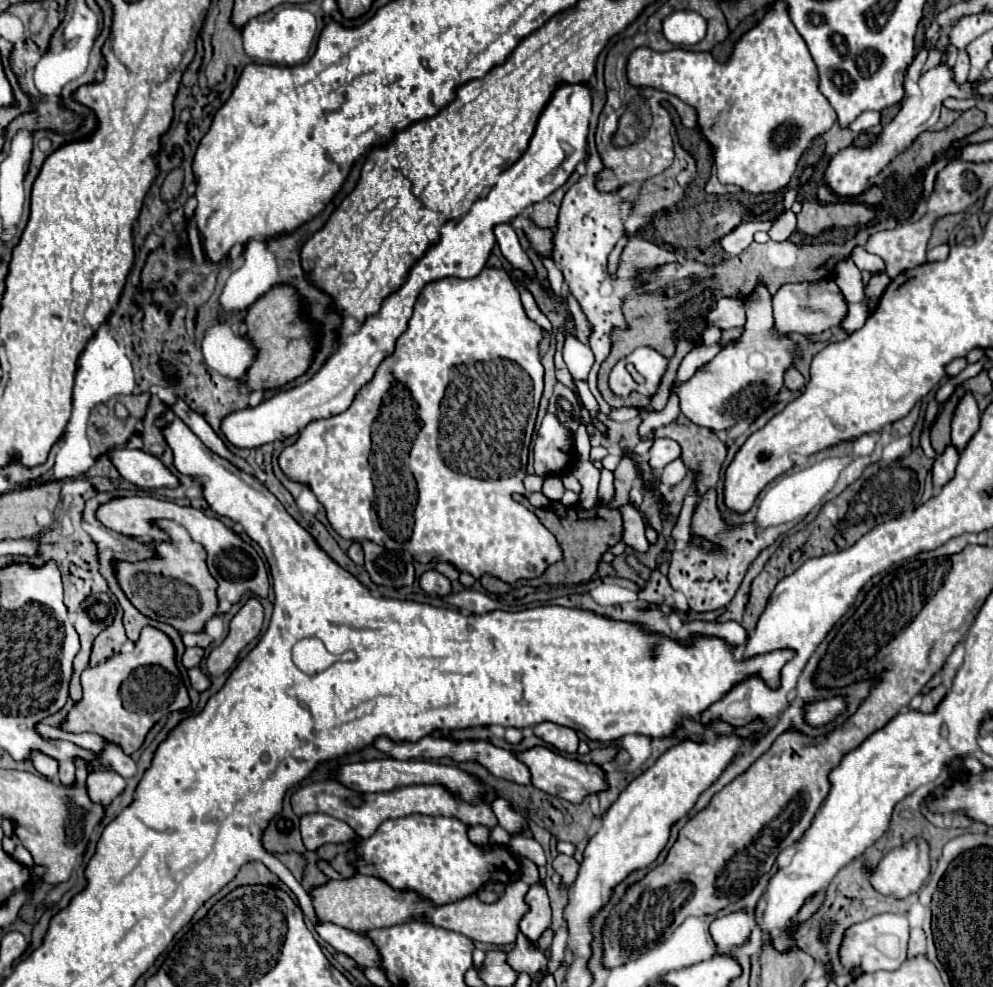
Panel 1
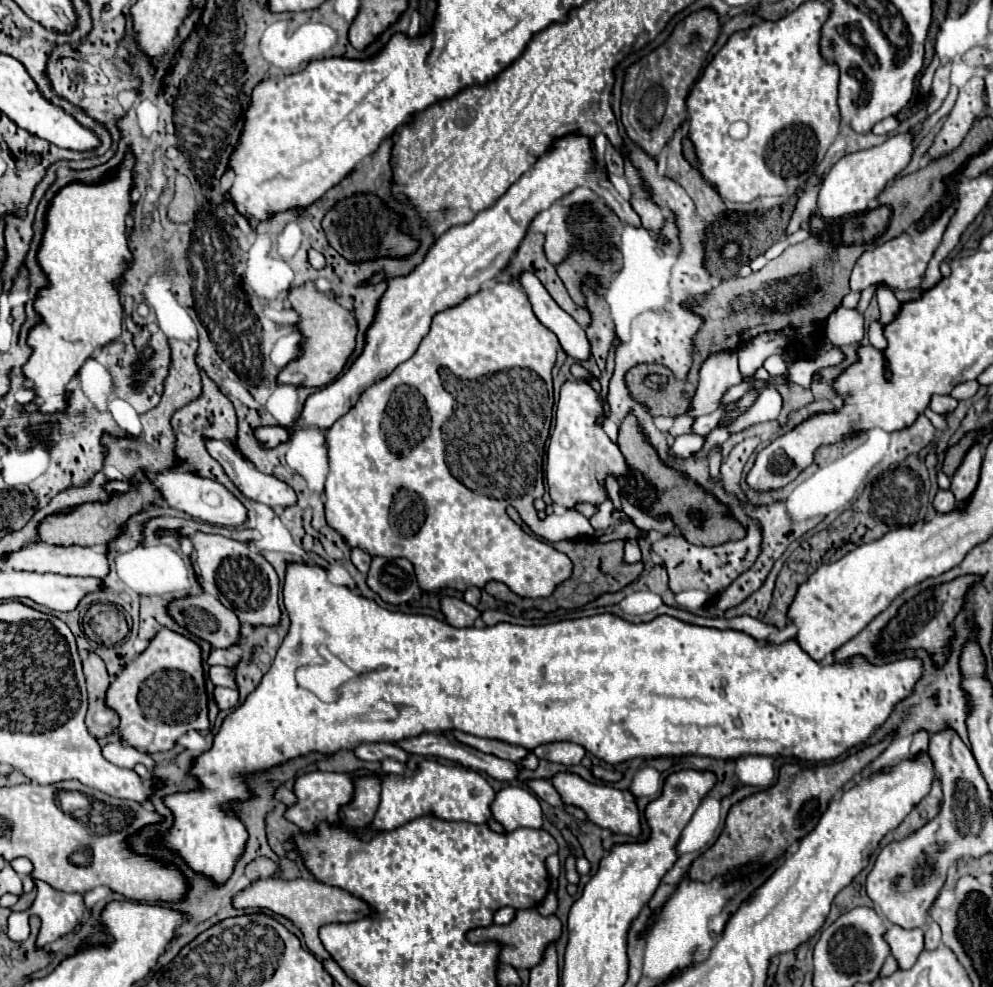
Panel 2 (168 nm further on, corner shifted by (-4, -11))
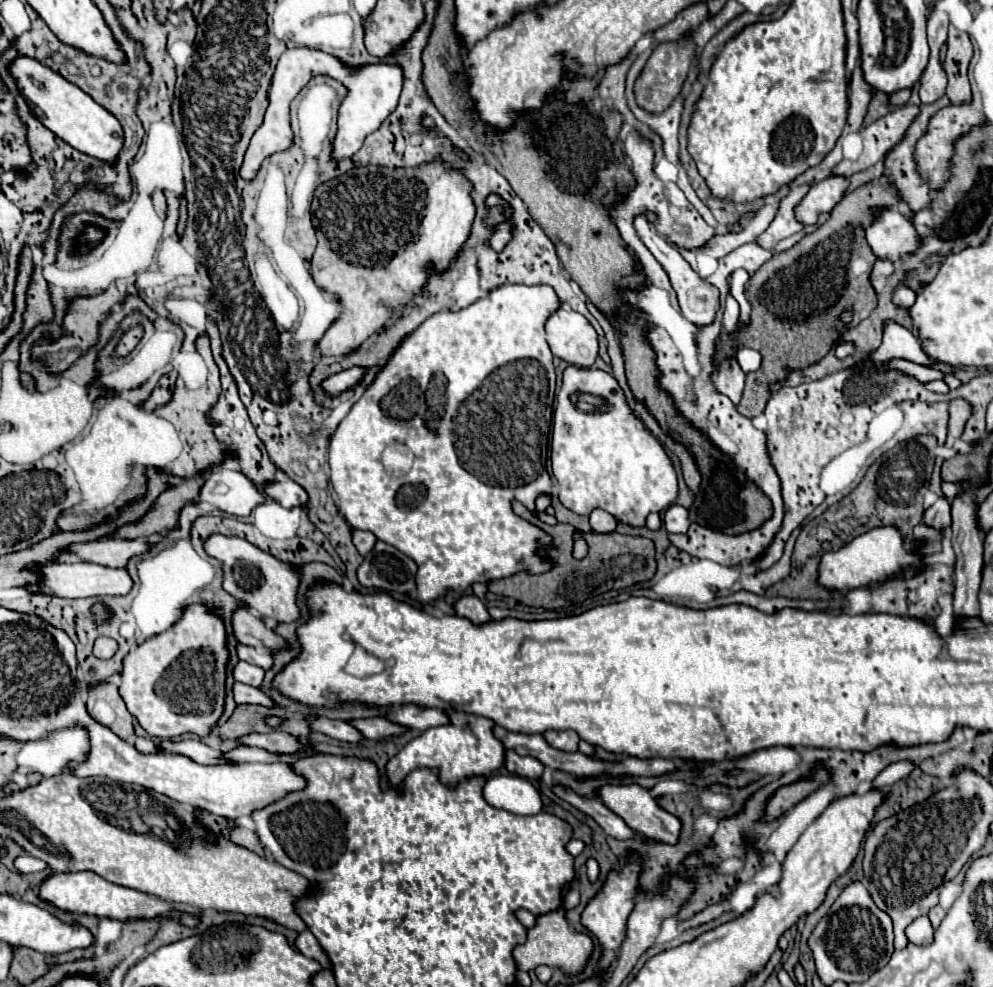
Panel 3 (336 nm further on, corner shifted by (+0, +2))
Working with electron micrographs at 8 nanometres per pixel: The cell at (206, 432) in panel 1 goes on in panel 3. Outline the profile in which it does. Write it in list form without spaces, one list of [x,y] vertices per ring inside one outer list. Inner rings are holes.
[[[280,477],[280,481],[264,485],[264,493],[272,499],[276,499],[282,507],[292,509],[292,507],[306,507],[308,505],[308,493],[294,483],[288,477]]]

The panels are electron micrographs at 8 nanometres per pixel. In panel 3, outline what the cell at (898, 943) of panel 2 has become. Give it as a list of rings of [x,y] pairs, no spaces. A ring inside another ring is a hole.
[[[918,917],[914,919],[908,929],[906,929],[908,941],[914,945],[930,945],[934,941],[934,929],[930,925],[928,917]]]

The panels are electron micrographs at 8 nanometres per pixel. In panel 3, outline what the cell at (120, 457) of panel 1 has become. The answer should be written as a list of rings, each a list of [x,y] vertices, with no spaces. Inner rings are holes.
[[[216,467],[204,483],[198,501],[212,503],[232,515],[250,515],[256,505],[266,501],[266,493],[244,473]]]

